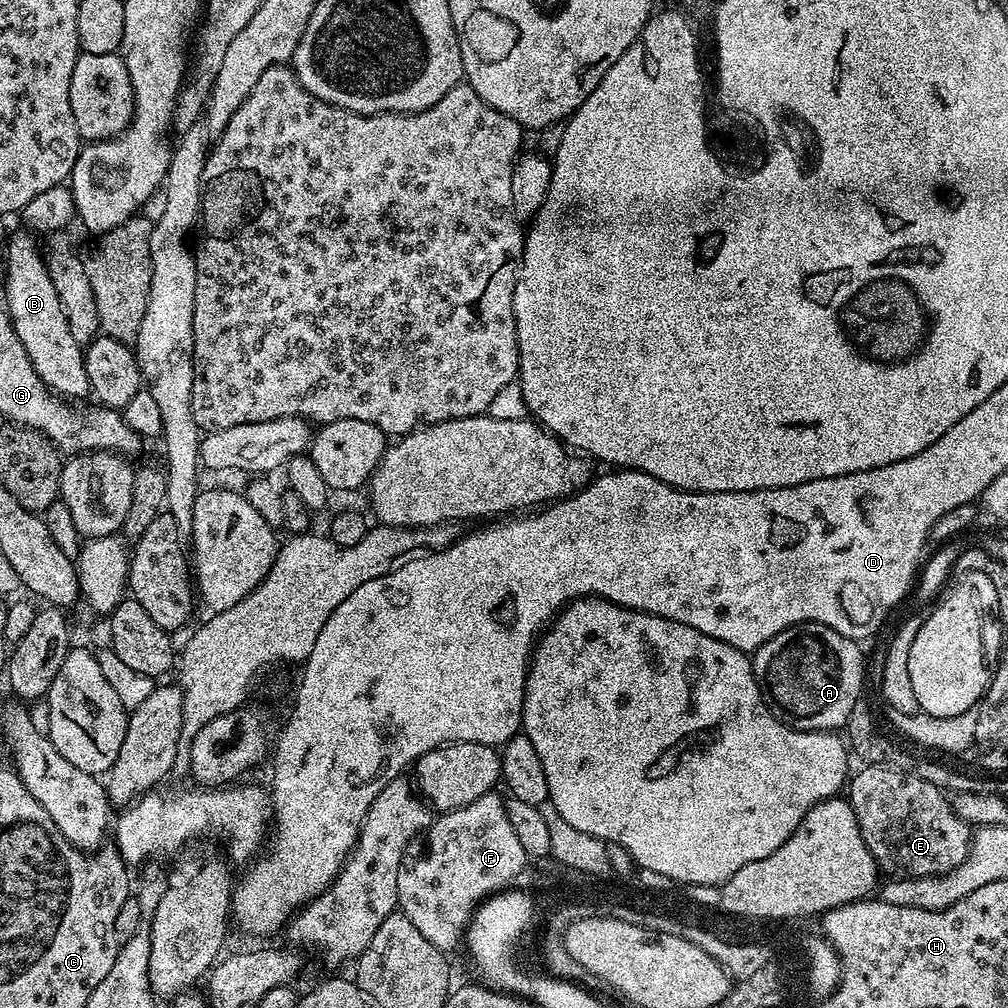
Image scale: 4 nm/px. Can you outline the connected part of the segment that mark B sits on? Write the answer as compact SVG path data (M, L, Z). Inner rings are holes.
M24 230L19 231L8 240L8 265L4 268L3 303L8 309L8 316L12 319L22 346L26 346L26 354L30 354L30 362L38 378L42 378L42 382L46 382L46 386L58 396L87 397L89 391L84 348L74 342L74 334L70 334L70 322L66 322L62 302L58 302L58 290L54 290L54 282L50 282L37 237Z

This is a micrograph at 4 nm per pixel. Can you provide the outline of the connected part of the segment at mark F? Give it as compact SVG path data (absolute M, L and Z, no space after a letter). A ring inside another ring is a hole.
M487 792L466 806L439 813L428 828L427 832L434 836L444 832L444 842L450 842L450 858L456 862L456 888L444 888L444 904L430 904L426 900L434 898L430 888L398 888L399 911L442 953L452 954L456 947L461 947L472 914L481 901L493 893L511 889L530 864L518 834L514 834L514 826L510 826L505 797L498 793Z

